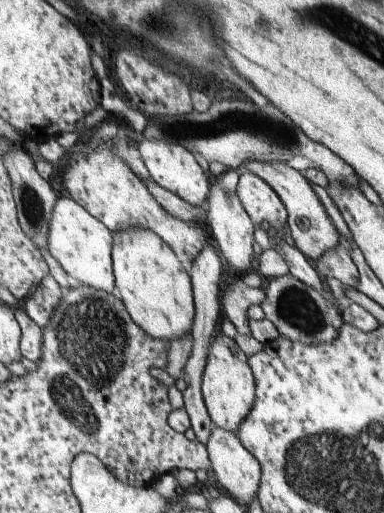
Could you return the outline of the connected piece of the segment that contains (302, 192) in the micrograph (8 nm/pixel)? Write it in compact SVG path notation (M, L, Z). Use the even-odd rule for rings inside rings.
M246 159L242 168L255 173L262 181L265 181L282 200L287 209L287 224L290 234L294 239L295 246L309 259L316 261L321 255L338 245L340 232L332 223L326 213L322 201L314 193L309 181L288 163L282 161L260 161L256 159Z

